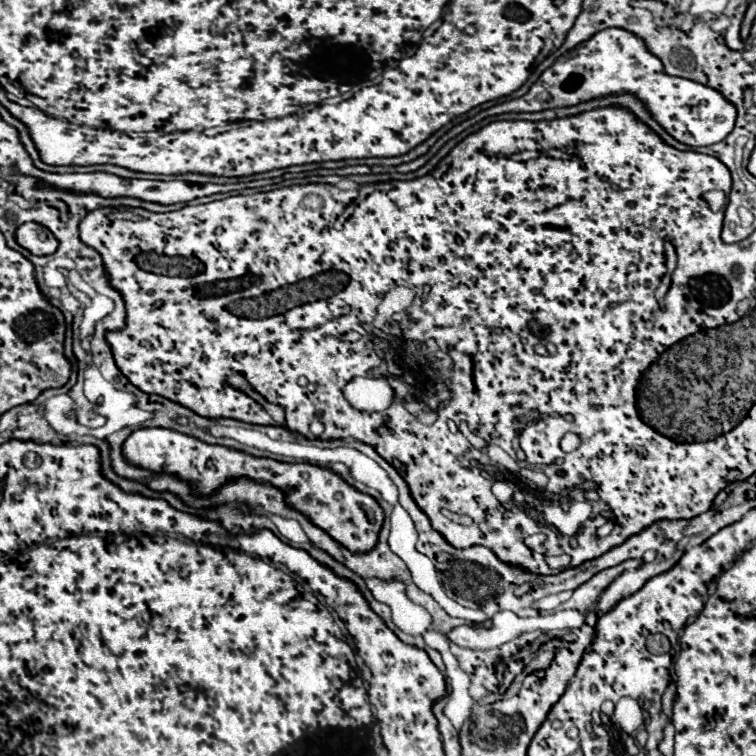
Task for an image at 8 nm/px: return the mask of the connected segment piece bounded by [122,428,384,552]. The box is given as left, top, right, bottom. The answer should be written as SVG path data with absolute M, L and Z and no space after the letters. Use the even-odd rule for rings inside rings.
M138 428L134 430L122 446L124 458L140 468L152 470L162 468L168 474L176 474L178 478L192 482L196 486L196 494L212 494L218 486L228 480L246 476L256 482L266 482L282 492L286 492L286 502L292 504L298 512L306 514L318 528L326 530L336 542L346 546L350 552L368 552L376 546L378 532L384 522L384 512L380 504L370 496L348 482L344 482L330 468L314 466L308 462L302 464L286 464L272 458L256 458L246 452L238 452L226 446L206 444L194 436L180 434L176 430L166 428Z

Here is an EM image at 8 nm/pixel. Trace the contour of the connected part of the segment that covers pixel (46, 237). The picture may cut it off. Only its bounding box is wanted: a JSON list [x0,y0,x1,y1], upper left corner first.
[16,222,58,256]

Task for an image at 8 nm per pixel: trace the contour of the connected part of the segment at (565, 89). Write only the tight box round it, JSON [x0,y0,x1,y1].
[482,28,736,146]

